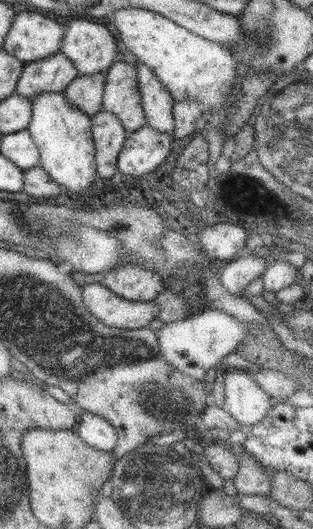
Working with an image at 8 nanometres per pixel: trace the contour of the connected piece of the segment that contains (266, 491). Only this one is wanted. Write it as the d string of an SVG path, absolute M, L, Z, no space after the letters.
M235 445L232 447L232 453L237 456L239 460L239 472L233 478L235 488L241 496L245 495L269 495L270 496L270 477L268 477L263 469L259 468L260 462L254 463L256 460L252 454L246 452L241 454L242 445Z

